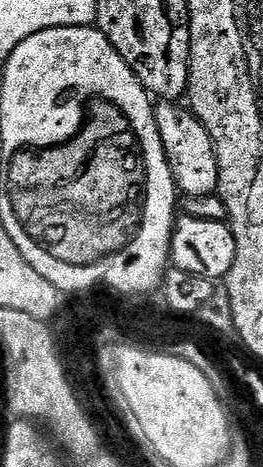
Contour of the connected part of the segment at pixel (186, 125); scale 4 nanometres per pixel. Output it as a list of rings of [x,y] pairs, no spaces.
[[[178,102],[159,103],[154,109],[154,117],[177,191],[181,195],[183,192],[186,198],[215,195],[218,190],[218,159],[208,130],[204,130],[189,107]]]

